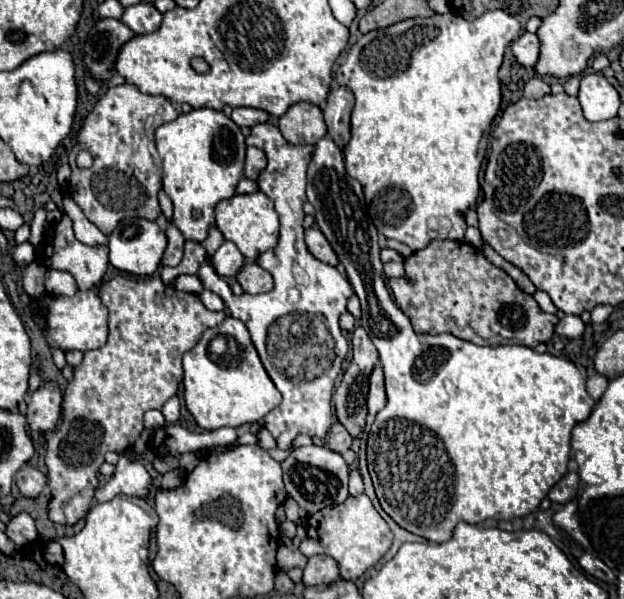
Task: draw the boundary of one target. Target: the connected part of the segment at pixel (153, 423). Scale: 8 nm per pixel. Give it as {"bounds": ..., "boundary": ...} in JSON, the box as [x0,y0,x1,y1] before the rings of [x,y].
{"bounds":[144,410,166,430],"boundary":[[[150,410],[144,414],[144,426],[150,428],[150,430],[156,430],[160,426],[164,426],[166,420],[164,420],[164,414],[160,410]]]}

